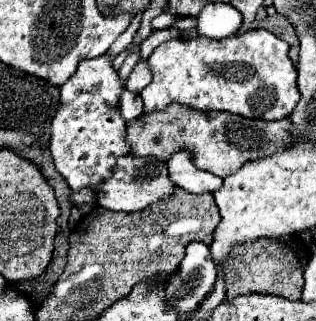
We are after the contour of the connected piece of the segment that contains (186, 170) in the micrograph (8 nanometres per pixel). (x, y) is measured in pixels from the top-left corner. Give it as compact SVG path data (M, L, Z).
M182 149L168 159L168 171L172 181L189 193L214 193L218 183L222 183L222 179L214 179L210 173L198 169L188 149Z

